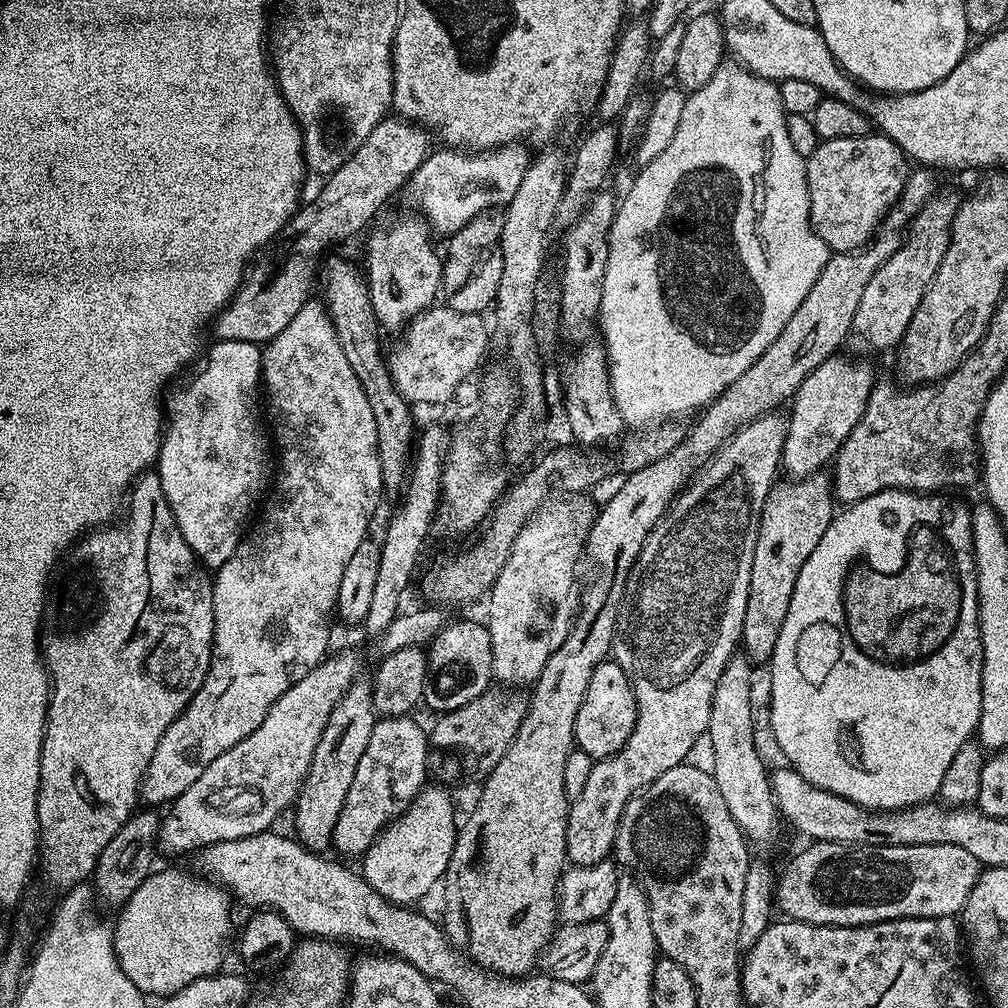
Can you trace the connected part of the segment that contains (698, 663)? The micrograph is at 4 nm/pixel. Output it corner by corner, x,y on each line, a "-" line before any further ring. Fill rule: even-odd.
773,410
765,413
764,416
753,420
744,428
739,428
721,448
704,463
703,468
689,479
682,491
676,494
676,499
668,507
667,512
650,530
638,558
628,575
628,581
624,587
624,603
620,605
620,616
616,619
616,637
612,639
611,655
616,663
622,666
622,670
628,675
628,681
632,684
632,693
636,699
636,725
622,750
612,756
607,756
604,760
597,760
590,770
590,778
586,781
586,786
582,786
582,794
578,794
568,805
568,825
566,826
566,850
569,861
578,867
593,867
602,863
613,855
616,846
616,835
622,814
630,802
641,788
648,787
666,770
678,768
689,759
692,747
708,731
710,722
710,706
714,702
714,690
718,686
718,678
722,678
722,670
726,670
726,662
741,647
740,635
742,634
742,622
746,618
746,598
750,590
750,566
754,562
754,546
758,538
758,526
760,525
760,511
768,497
768,491
772,488
778,476
778,469
781,467
780,455
786,442
788,433
788,416
779,411

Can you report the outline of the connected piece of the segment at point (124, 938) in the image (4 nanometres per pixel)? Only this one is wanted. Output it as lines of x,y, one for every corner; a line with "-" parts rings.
176,868
153,871
130,896
119,911
118,920
114,922
115,956
122,966
123,973
146,996
172,996
190,982
217,975
223,969
221,966
228,952
230,938
232,936
233,939
234,936
230,916
231,897
227,889
189,872

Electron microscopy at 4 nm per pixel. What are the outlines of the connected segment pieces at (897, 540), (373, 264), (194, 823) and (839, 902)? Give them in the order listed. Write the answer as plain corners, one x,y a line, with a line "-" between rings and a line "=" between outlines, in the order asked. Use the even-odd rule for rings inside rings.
888,488
885,492
874,494
870,498
862,498
856,504
849,504
844,520
837,519
828,534
822,538
818,551
810,554
798,574
798,582
794,582
794,594
790,598
790,610
786,610
786,618
782,622
780,642
774,650
770,661
772,668
772,705
768,708
768,720
772,723
772,736
785,756
787,763
800,775
806,778
815,788
838,794
855,804
873,812
896,812
900,808
913,808
915,804
931,801
939,793
942,778
946,778
946,769
954,759
954,754
962,750
962,746
973,739
980,726
980,711
982,710
982,638
978,622
978,590
976,589
976,557
972,554
972,514
969,505
960,500
951,500
948,494
921,494
910,492
903,488
=
413,214
378,229
368,240
366,281
376,320
385,333
407,329
412,319
433,307
437,303
436,295
441,295
444,265
441,253
432,249
428,236
427,223
=
340,652
329,655
306,678
294,682
278,702
272,704
272,709
266,714
262,726
254,730
238,746
230,746
226,754
218,754
206,770
202,770
199,778
190,785
187,790
182,790
182,794
177,800
171,801
168,813
164,816
164,821
160,824
160,848
168,856
180,856
183,852
195,853
201,848
207,848
209,844
216,844
219,840
237,840
238,838
250,838
257,836
260,832
267,832
273,827
279,812
284,812
293,807
296,797
300,795
300,787
304,785
304,780
308,777
310,764
314,758
314,752
318,746
318,740
322,738
322,732
326,730
326,724
330,714
334,710
336,703
343,698
349,686
361,675
360,660
352,652
-
247,792
253,792
260,799
260,804
245,810
241,816
236,816
233,820
228,820
227,804
235,796
244,796
=
818,840
807,845
788,864
788,869
784,873
779,873
778,883
774,888
774,904
777,909
784,911
783,915
790,920
801,920
807,924
829,924
839,928
856,928
860,924
881,924
883,920
909,920
917,916
918,918
934,918
935,916
955,917
961,911
970,898
970,890
978,882
982,871
982,865
974,854
969,854
967,850
962,850
962,846
950,846
949,844
835,844

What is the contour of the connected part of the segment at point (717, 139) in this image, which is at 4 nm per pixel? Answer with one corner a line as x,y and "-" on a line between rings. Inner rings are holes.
725,62
698,91
685,99
682,118
674,139
654,162
639,169
636,181
619,201
612,228
608,234
609,258
606,262
605,280
602,286
601,306
598,317
599,331
604,331
602,347
608,354
608,377
612,383
612,397
625,425
643,430
657,422
680,418
683,412
703,410
716,397
728,389
782,334
782,326
794,318
794,310
802,306
802,298
810,294
810,286
818,282
822,266
826,266
830,249
816,235
810,219
810,194
805,157
794,150
790,134
786,130
786,113
782,106
779,87
773,81
756,76
748,68
735,62

